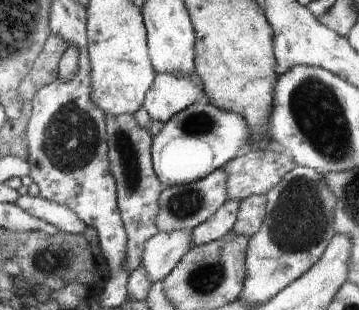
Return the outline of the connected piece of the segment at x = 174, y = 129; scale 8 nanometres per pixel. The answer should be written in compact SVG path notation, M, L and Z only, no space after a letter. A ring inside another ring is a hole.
M209 102L194 103L173 116L152 138L152 168L164 187L187 185L206 178L247 150L250 136L246 121L236 113L219 111Z

